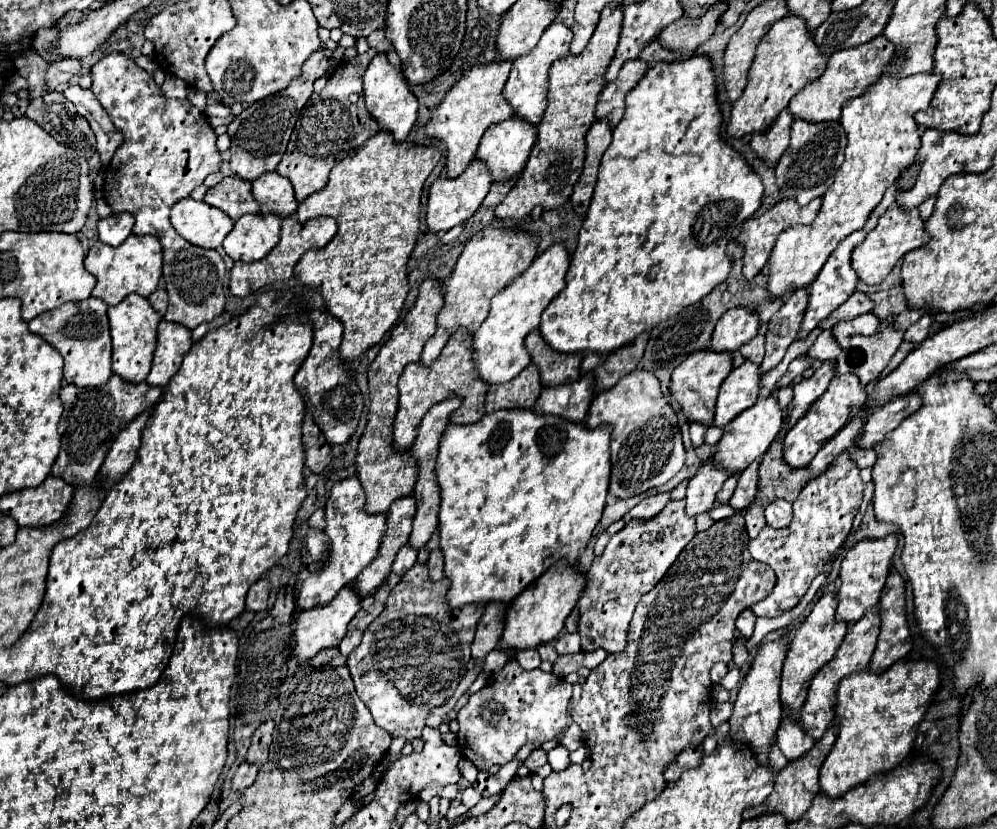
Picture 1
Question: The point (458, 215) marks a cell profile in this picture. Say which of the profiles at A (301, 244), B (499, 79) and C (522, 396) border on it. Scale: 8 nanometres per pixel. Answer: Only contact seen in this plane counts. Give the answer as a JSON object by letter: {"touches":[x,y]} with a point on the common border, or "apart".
{"A":"apart","B":{"touches":[462,171]},"C":"apart"}

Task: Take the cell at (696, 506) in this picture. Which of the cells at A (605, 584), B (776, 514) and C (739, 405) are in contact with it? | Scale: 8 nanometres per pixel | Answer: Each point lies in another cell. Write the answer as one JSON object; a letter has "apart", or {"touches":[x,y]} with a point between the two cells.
{"A":{"touches":[686,511]},"B":"apart","C":"apart"}

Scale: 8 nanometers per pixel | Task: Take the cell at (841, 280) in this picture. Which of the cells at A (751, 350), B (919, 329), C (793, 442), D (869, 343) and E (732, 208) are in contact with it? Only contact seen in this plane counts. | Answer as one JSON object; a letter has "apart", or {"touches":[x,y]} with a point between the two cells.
{"A":"apart","B":"apart","C":"apart","D":"apart","E":"apart"}

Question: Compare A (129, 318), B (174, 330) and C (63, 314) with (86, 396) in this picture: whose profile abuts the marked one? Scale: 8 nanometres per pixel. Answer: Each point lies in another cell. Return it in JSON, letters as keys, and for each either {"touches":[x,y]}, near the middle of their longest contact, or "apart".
{"A":{"touches":[125,379]},"B":{"touches":[153,384]},"C":{"touches":[87,386]}}

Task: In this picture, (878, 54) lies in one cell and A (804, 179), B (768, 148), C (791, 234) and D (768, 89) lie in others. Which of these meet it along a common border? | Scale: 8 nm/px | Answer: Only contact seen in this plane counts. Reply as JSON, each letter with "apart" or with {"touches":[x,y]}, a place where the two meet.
{"A":{"touches":[816,122]},"B":{"touches":[790,113]},"C":{"touches":[857,96]},"D":{"touches":[808,83]}}

